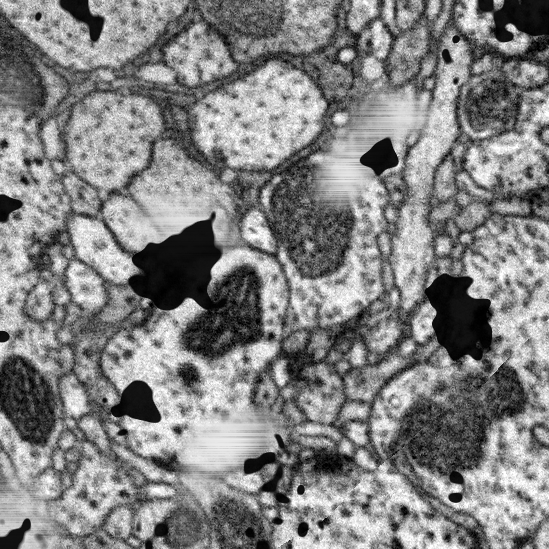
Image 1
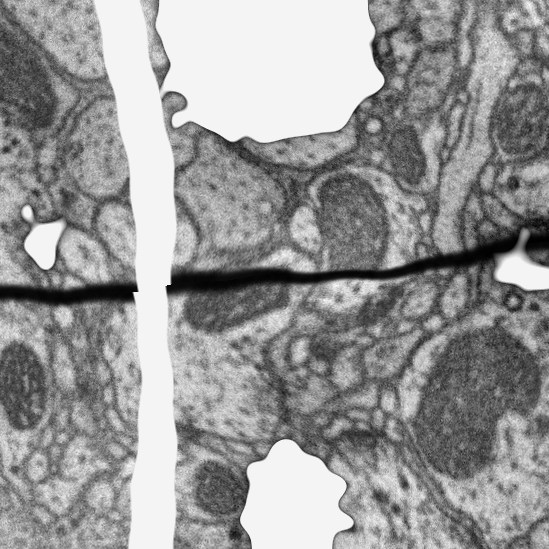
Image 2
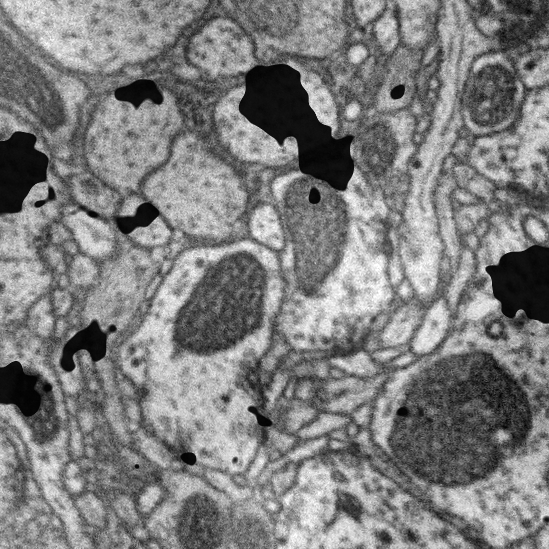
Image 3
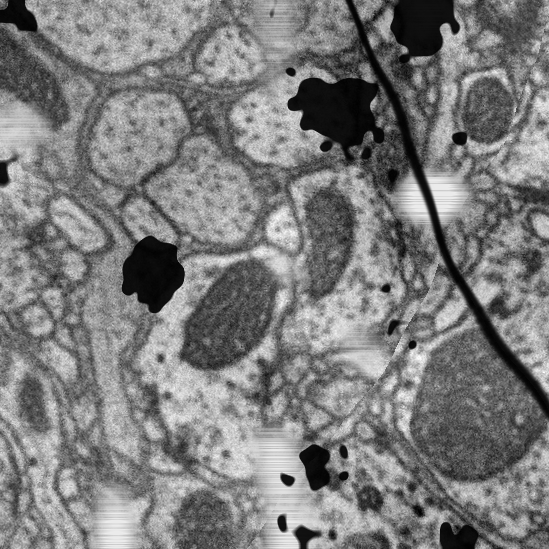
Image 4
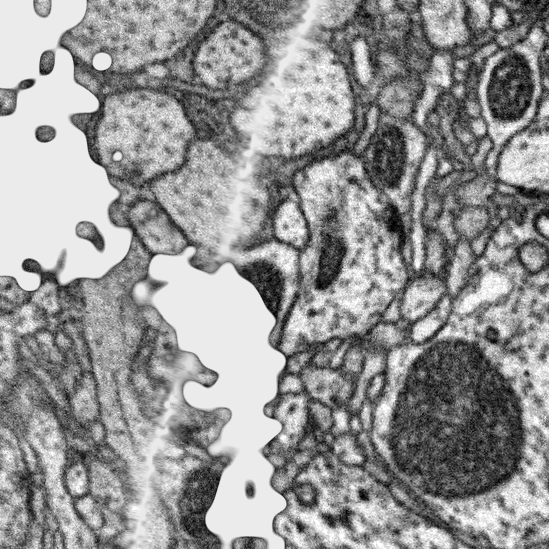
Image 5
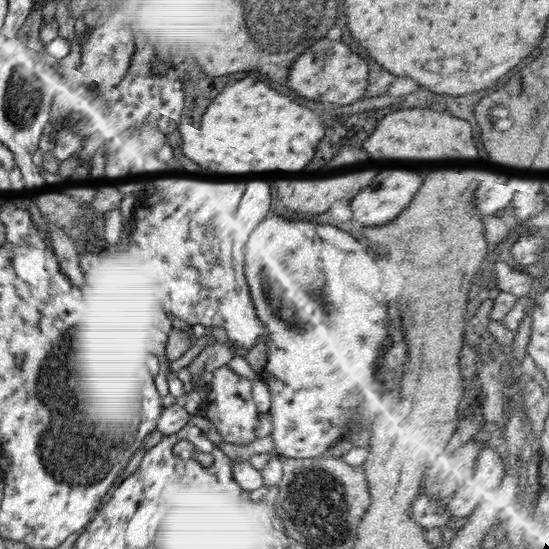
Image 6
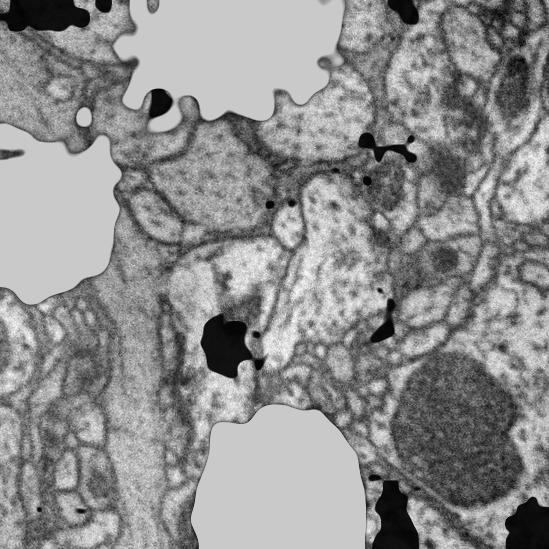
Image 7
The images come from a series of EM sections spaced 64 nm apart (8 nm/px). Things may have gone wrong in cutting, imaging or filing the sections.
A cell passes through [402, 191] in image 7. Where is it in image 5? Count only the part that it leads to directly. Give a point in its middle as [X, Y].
[394, 158]

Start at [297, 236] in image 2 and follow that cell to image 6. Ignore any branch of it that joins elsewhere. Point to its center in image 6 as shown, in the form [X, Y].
[253, 203]

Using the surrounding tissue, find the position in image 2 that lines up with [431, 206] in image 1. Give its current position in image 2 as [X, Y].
[462, 224]

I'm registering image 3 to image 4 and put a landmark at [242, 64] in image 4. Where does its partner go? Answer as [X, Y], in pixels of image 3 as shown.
[238, 59]

